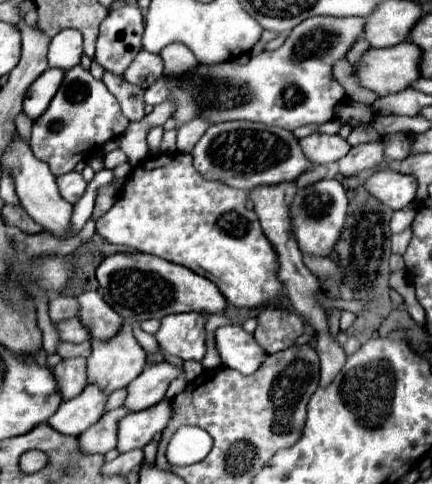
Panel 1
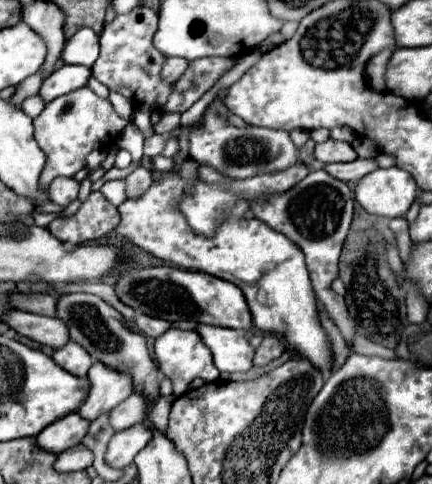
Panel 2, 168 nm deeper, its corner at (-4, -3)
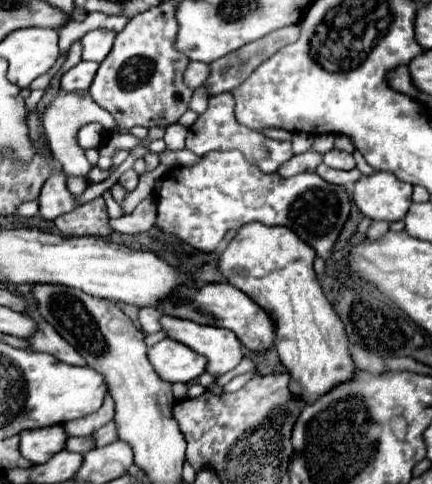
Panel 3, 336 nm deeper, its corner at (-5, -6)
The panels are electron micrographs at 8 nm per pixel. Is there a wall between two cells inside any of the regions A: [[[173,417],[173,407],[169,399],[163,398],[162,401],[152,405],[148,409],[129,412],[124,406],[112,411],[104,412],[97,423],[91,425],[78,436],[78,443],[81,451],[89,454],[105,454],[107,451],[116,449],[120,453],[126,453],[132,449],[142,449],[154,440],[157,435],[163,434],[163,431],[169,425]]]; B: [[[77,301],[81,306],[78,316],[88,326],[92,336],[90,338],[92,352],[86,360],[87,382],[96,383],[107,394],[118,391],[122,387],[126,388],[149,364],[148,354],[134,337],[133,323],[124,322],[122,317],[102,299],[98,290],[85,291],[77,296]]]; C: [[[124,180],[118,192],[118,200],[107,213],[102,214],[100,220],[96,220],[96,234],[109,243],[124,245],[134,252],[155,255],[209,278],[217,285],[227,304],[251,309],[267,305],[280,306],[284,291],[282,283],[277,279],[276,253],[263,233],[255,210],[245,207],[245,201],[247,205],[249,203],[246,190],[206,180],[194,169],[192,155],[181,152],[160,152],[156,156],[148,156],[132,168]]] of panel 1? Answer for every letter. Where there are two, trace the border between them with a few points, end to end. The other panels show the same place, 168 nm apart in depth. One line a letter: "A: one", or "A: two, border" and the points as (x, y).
A: two, border (130, 412), (118, 422), (116, 448)
B: two, border (123, 321), (111, 336), (92, 338)
C: one

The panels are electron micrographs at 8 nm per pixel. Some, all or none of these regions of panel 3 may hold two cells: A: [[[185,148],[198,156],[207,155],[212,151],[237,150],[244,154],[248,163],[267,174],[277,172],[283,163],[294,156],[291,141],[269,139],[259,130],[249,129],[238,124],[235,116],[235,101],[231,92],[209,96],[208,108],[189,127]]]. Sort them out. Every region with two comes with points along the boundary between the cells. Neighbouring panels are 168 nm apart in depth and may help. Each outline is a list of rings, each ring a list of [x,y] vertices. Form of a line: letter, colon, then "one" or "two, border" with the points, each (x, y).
A: one

